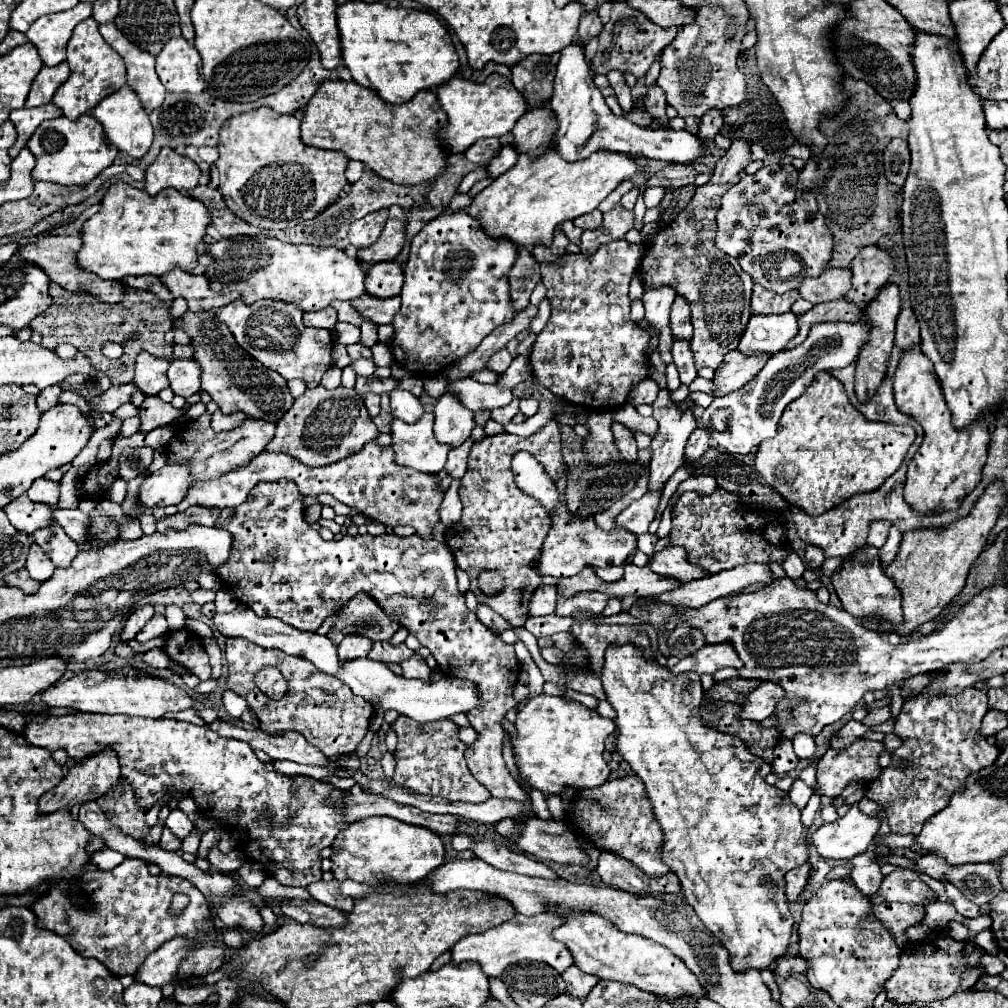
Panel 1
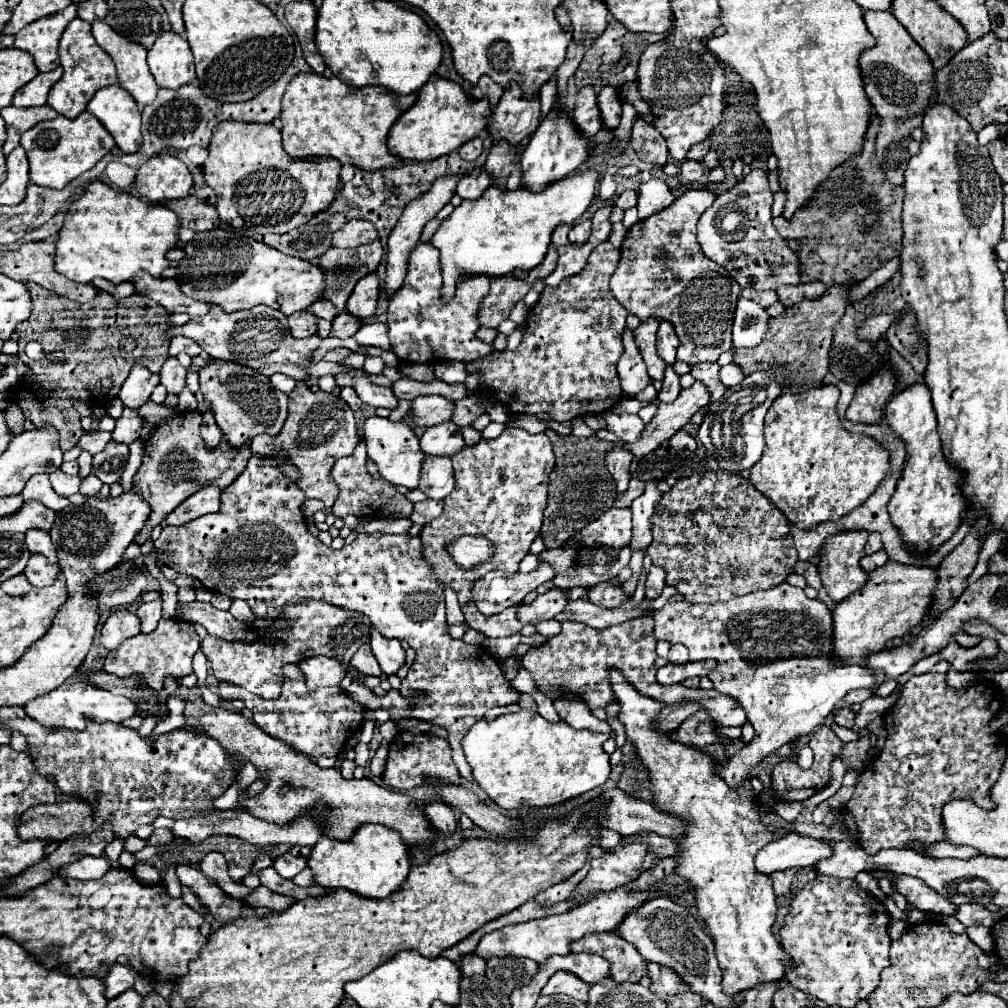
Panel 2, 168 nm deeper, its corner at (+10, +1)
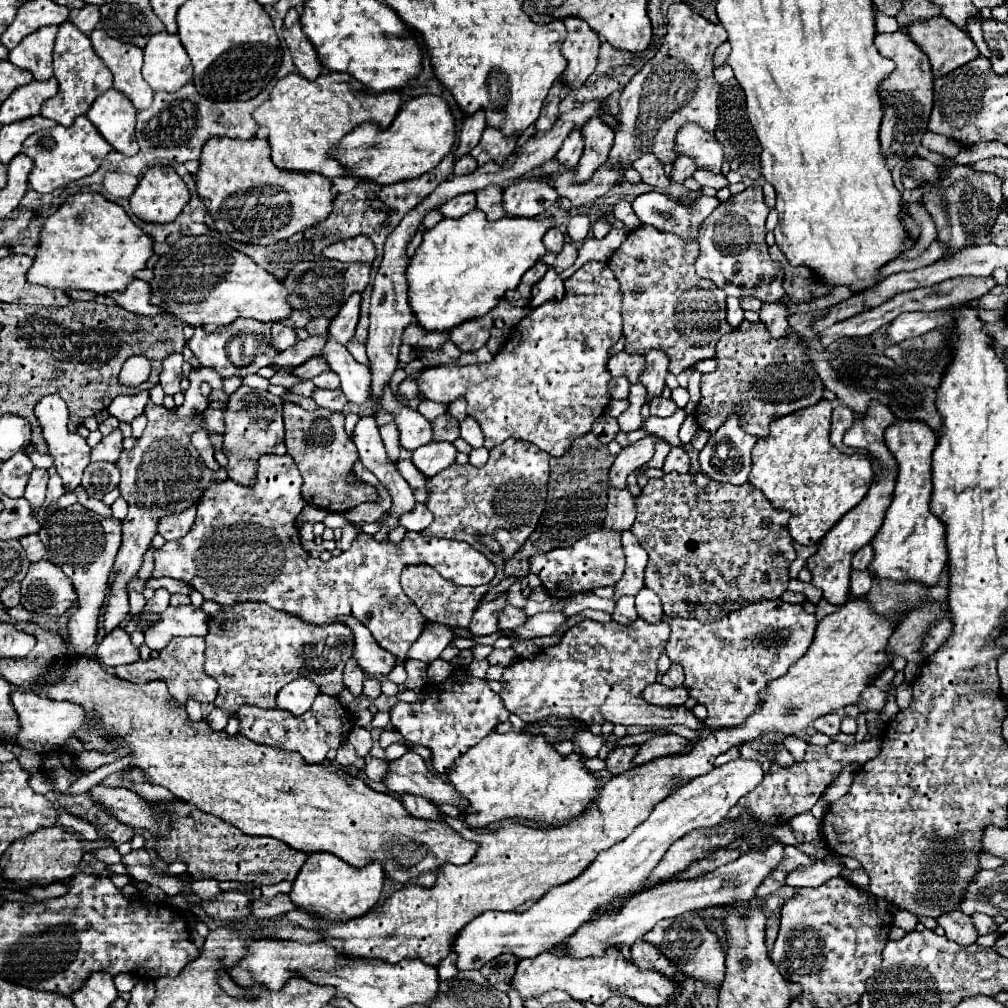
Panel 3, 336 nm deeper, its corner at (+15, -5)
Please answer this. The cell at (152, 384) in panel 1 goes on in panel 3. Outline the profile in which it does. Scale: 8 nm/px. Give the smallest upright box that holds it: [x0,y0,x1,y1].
[109,391,149,423]

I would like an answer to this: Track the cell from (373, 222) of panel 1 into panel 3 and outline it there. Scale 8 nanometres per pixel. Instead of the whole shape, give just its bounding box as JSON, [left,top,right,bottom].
[323,235,375,263]

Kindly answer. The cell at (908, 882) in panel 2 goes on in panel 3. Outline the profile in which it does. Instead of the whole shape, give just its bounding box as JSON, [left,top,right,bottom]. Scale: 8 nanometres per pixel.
[937,911,979,947]

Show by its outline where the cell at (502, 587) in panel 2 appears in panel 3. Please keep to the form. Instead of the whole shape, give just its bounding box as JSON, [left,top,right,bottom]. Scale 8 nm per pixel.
[469,593,509,637]

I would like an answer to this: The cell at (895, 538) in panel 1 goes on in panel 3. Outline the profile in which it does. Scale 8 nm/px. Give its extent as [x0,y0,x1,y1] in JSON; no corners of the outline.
[849,571,871,597]

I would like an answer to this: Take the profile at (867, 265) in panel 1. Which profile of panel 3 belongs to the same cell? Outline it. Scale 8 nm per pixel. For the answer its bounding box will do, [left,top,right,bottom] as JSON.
[695,321,823,439]

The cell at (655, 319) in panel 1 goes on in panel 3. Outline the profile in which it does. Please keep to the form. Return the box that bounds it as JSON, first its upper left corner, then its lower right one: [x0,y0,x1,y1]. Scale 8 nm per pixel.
[607,351,645,383]

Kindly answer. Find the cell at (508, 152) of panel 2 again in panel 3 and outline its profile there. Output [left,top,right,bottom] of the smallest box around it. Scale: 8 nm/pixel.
[475,185,505,221]

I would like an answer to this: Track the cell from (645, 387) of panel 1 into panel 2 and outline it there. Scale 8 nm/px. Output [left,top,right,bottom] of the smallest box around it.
[618,329,650,397]

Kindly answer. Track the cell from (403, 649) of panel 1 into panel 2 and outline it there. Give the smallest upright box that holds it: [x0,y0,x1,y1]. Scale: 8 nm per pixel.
[350,643,382,677]

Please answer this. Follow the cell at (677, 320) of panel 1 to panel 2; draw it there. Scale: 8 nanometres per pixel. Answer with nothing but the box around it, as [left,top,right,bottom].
[658,321,678,363]

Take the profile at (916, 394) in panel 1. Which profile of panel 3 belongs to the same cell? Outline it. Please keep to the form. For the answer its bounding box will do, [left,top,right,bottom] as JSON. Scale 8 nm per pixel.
[869,421,947,585]

